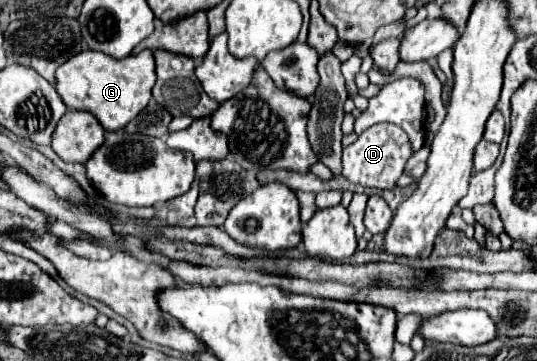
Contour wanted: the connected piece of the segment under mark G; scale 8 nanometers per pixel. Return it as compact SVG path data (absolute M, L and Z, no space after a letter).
M88 49L70 57L70 61L56 69L56 91L62 101L70 109L90 111L106 131L124 129L148 105L154 83L154 55L150 49L122 59Z

